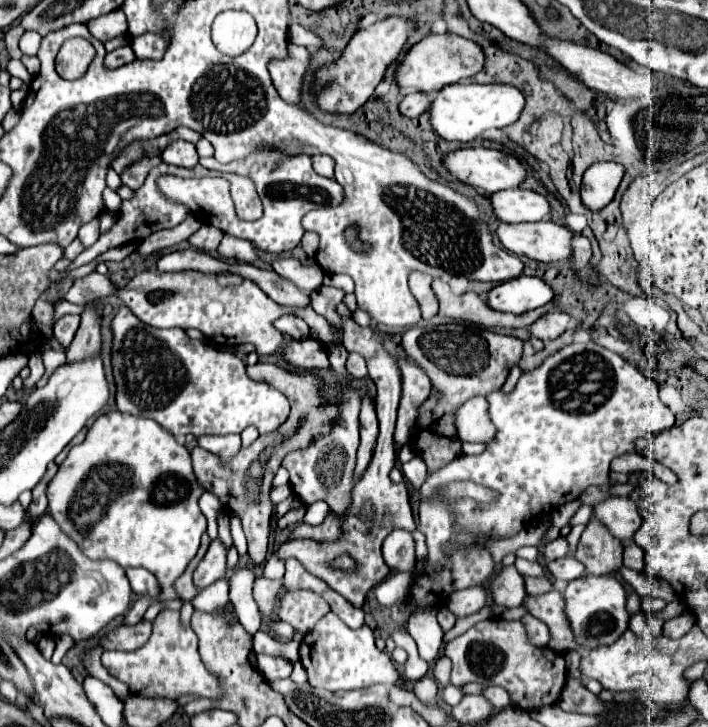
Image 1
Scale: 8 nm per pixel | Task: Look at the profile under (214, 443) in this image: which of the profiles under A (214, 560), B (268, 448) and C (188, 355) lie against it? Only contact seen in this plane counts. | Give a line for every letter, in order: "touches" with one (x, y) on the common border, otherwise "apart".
A: apart
B: touches (216, 454)
C: touches (218, 435)

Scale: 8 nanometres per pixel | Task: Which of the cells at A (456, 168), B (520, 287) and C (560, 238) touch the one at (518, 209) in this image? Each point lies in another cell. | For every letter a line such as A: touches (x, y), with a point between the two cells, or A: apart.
A: touches (503, 190)
B: apart
C: touches (526, 222)

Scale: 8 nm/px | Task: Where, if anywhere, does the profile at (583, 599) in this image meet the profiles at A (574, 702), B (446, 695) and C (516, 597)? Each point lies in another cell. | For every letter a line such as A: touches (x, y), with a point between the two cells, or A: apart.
A: apart
B: apart
C: apart

